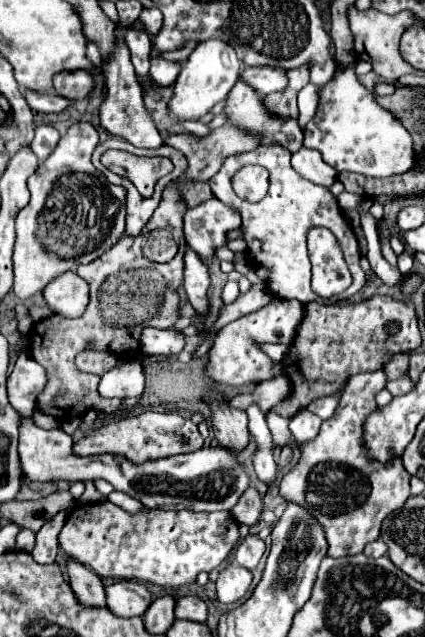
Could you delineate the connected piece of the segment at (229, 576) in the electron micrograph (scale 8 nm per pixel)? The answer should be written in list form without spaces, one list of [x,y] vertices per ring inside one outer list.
[[[229,564],[219,572],[217,578],[217,596],[223,604],[233,604],[245,596],[251,584],[251,572],[239,564]]]

